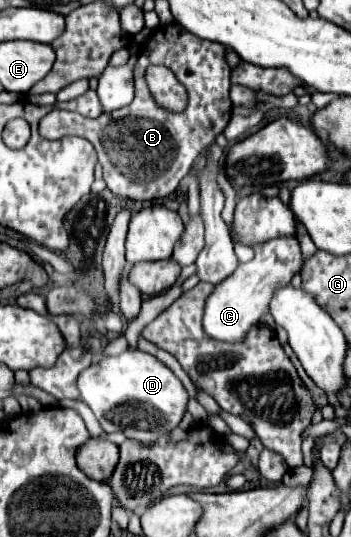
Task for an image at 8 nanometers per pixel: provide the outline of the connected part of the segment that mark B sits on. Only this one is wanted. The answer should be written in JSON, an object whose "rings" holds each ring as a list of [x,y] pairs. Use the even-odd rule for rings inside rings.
{"rings":[[[177,23],[157,27],[151,39],[139,49],[135,63],[135,99],[131,105],[111,113],[101,113],[95,119],[87,119],[69,111],[51,111],[41,119],[39,133],[45,139],[61,139],[67,135],[89,139],[103,167],[107,189],[113,195],[129,197],[133,201],[163,199],[177,189],[179,181],[189,173],[195,159],[205,151],[207,145],[215,141],[215,137],[231,119],[231,67],[225,61],[223,49],[225,47],[221,43],[201,41]],[[149,65],[169,67],[185,85],[189,93],[189,105],[183,113],[161,109],[153,95],[149,95],[145,83],[145,69]]]}

